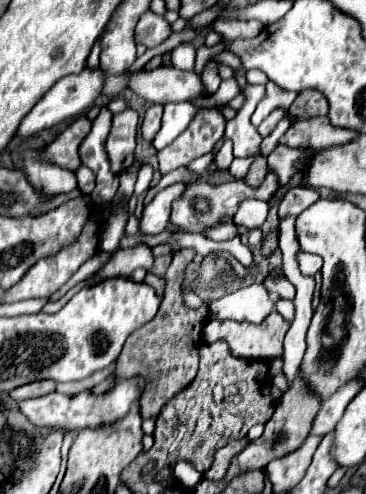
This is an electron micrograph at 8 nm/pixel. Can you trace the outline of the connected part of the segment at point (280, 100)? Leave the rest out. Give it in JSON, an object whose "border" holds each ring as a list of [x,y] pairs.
{"border":[[[267,82],[265,84],[265,96],[263,100],[257,104],[257,110],[253,112],[253,118],[251,118],[251,124],[253,126],[259,126],[275,108],[283,108],[283,110],[289,110],[289,106],[293,104],[293,100],[297,98],[297,92],[287,92],[283,90],[281,86],[277,86],[275,82]]]}

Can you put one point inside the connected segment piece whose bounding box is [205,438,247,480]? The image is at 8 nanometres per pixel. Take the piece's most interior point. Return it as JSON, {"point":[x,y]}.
{"point":[222,460]}

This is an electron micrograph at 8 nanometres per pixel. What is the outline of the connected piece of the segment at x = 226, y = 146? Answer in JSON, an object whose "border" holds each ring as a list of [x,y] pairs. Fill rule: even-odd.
{"border":[[[225,140],[220,151],[215,155],[213,163],[219,170],[227,170],[229,169],[233,159],[233,143],[231,140]]]}

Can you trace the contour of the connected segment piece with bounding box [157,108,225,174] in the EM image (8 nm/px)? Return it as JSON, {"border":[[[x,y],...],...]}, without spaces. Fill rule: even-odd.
{"border":[[[203,108],[193,118],[189,128],[157,154],[161,174],[167,174],[179,166],[187,166],[191,160],[207,154],[223,136],[223,132],[225,116],[215,108]]]}

